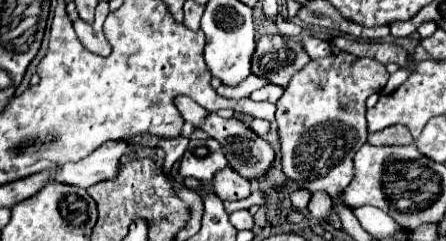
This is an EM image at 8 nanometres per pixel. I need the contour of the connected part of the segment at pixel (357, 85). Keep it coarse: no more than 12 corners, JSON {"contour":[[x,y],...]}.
{"contour":[[314,59],[276,103],[284,175],[340,195],[366,143],[376,59]]}

